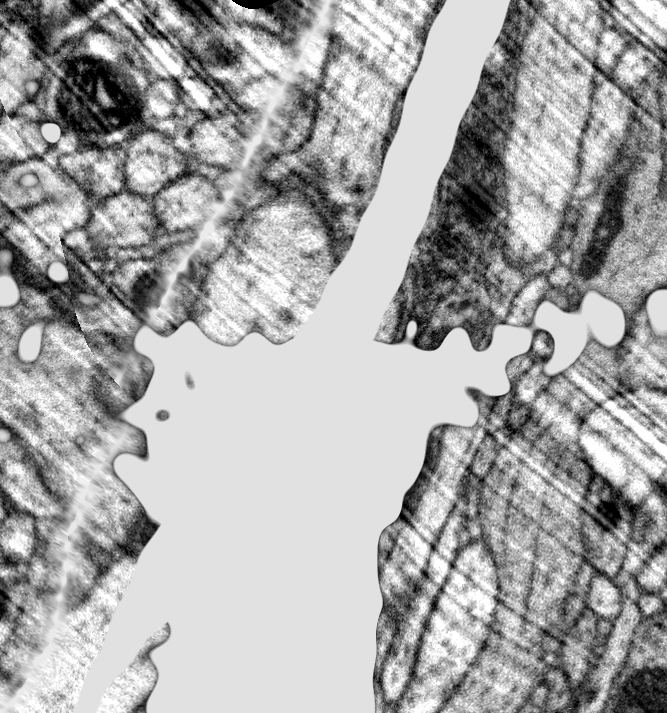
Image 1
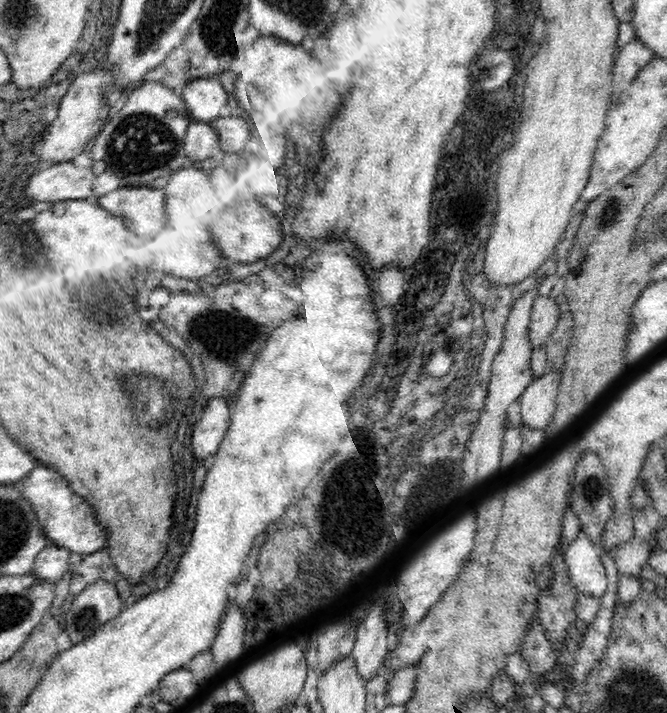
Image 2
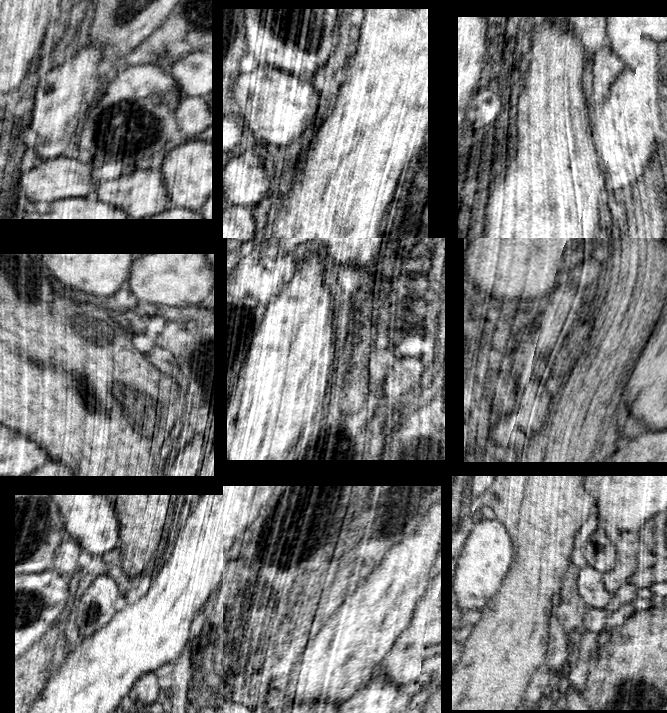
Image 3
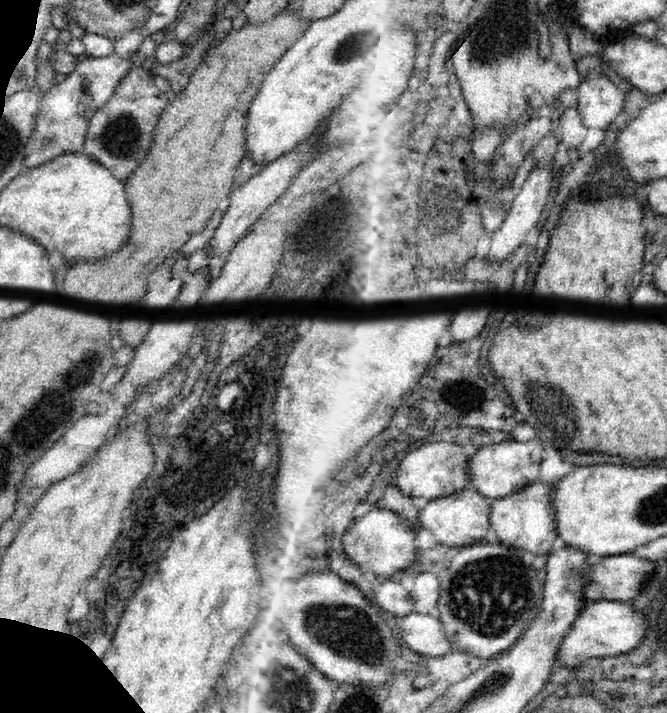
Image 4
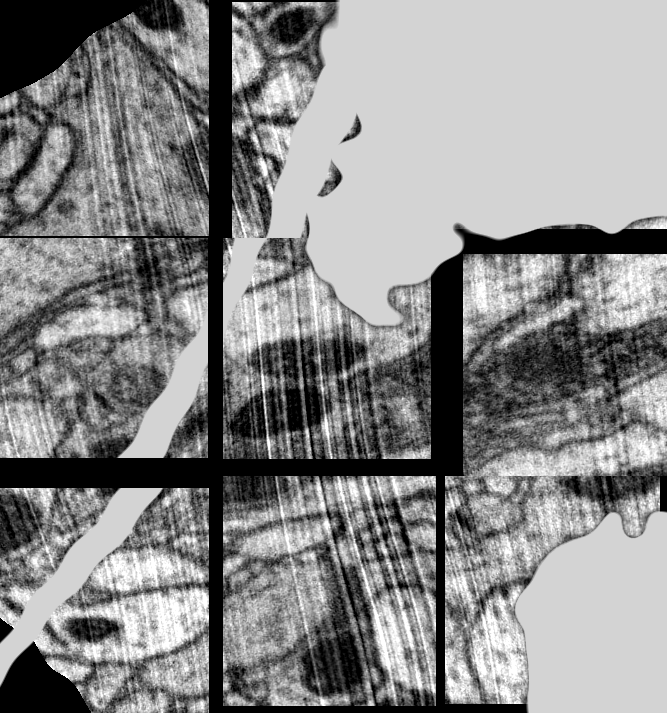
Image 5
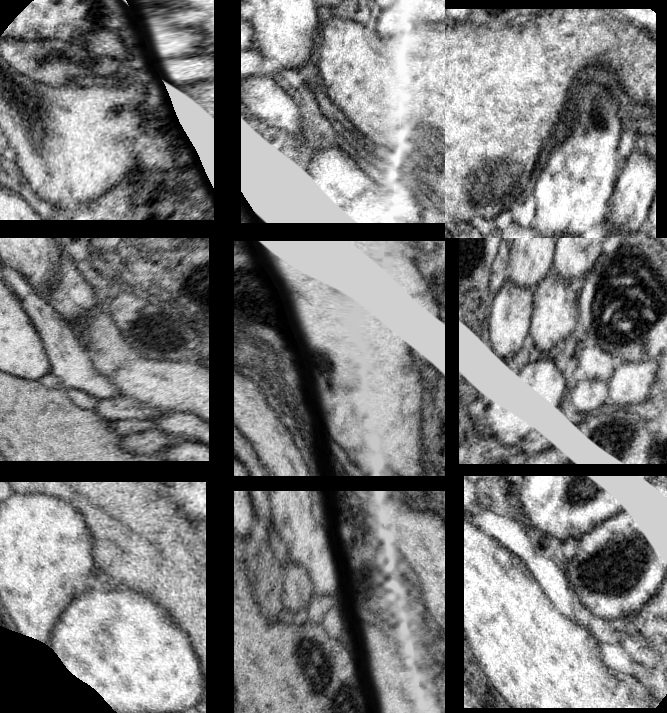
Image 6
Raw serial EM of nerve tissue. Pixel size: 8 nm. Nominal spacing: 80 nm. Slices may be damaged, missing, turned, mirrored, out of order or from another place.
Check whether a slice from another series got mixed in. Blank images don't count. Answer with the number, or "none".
none

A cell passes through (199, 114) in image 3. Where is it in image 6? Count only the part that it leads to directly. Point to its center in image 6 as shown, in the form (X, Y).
(595, 363)

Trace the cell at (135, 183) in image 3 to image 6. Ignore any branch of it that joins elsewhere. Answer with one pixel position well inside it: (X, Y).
(578, 245)

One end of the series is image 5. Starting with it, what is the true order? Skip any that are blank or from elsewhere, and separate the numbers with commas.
5, 4, 6, 1, 2, 3

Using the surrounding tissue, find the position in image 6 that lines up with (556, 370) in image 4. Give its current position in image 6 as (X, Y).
(451, 165)

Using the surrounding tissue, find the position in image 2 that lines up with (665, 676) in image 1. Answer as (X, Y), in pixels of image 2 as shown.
(650, 664)

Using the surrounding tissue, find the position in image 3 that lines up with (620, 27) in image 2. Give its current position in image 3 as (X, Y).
(590, 46)

